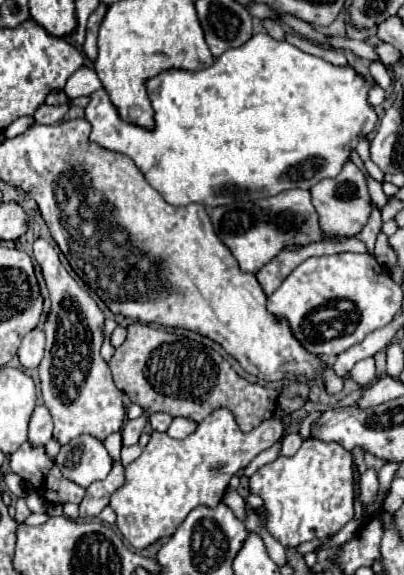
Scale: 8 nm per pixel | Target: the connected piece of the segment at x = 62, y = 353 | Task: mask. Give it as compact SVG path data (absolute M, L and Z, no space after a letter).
M44 239L34 243L34 257L42 269L46 287L50 291L50 313L44 323L46 355L38 367L40 389L44 405L54 419L54 437L64 445L70 439L90 433L98 439L106 439L112 431L122 427L126 409L122 403L124 393L114 385L108 363L100 357L104 341L104 313L64 269L57 250Z

